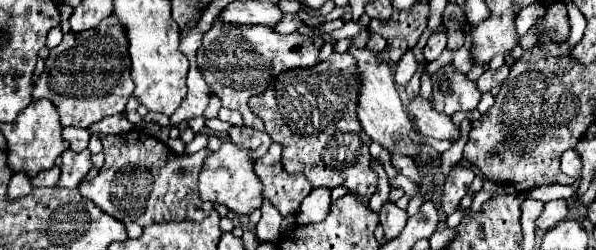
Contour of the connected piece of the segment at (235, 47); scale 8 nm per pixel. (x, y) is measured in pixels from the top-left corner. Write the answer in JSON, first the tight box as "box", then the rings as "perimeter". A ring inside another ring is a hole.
{"box":[196,20,324,130],"perimeter":[[[214,20],[212,28],[204,32],[196,62],[212,94],[216,94],[222,100],[222,106],[238,110],[246,126],[262,130],[264,124],[248,108],[250,96],[262,94],[270,86],[270,80],[286,70],[318,64],[318,52],[322,44],[324,44],[324,38],[320,34],[308,34],[308,36],[300,32],[280,34],[270,26],[260,26],[260,28],[236,26],[222,20]]]}

